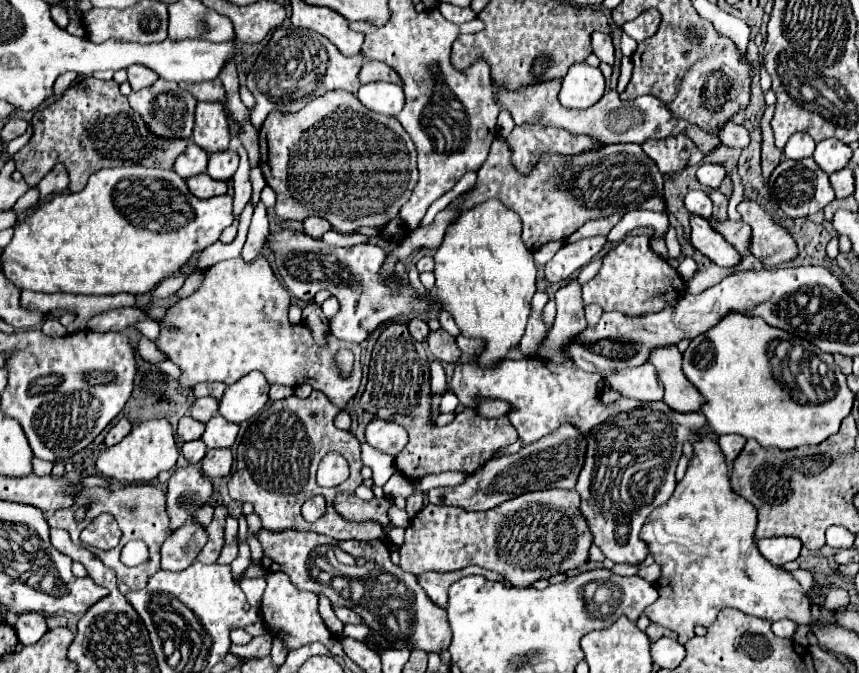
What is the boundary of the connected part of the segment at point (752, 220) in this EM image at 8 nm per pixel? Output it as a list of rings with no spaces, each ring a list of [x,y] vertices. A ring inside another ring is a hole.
[[[744,200],[738,204],[738,212],[746,224],[752,228],[750,254],[756,256],[764,268],[774,268],[778,264],[792,262],[798,256],[798,246],[794,238],[772,220],[756,202]]]

